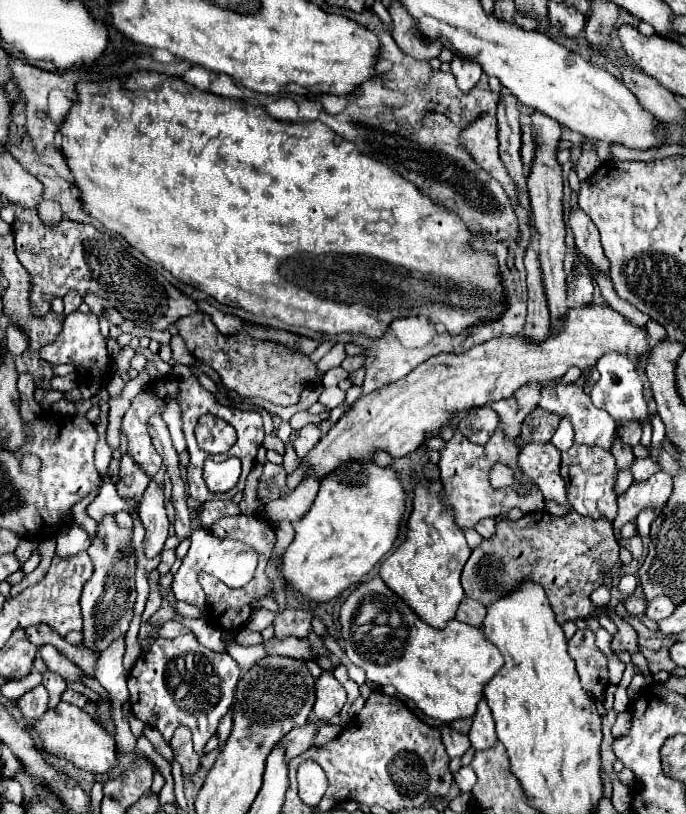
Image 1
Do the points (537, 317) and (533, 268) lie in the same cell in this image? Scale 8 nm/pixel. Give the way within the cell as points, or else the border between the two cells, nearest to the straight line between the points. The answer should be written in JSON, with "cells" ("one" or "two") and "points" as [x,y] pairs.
{"cells":"one","points":[[537,293]]}

